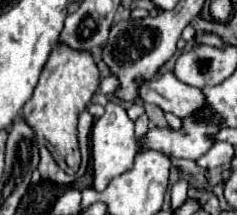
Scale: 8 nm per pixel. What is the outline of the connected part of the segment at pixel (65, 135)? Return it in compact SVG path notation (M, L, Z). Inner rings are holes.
M57 45L39 77L33 97L23 107L23 117L35 131L39 145L45 145L69 175L75 175L81 163L77 143L77 119L89 105L93 93L99 89L99 69L89 51L73 51L67 45Z

